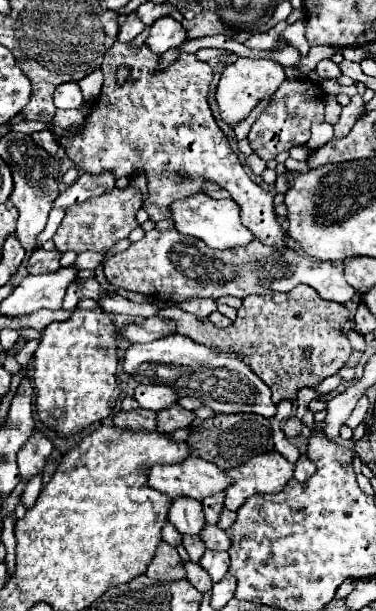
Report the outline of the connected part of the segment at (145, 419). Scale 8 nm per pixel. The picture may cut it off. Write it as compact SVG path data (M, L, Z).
M132 410L132 412L118 412L114 416L114 426L118 428L128 428L128 430L156 430L154 426L156 414L152 410Z

